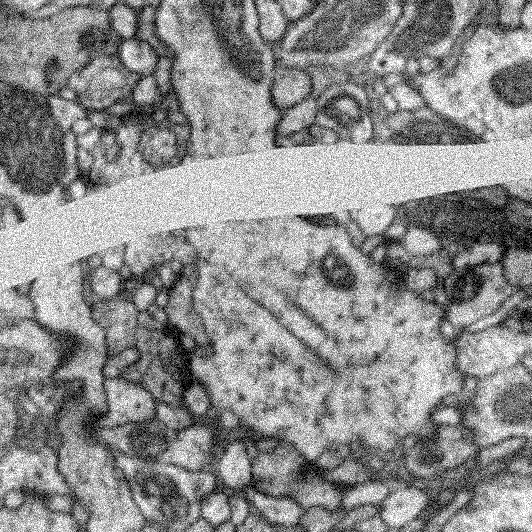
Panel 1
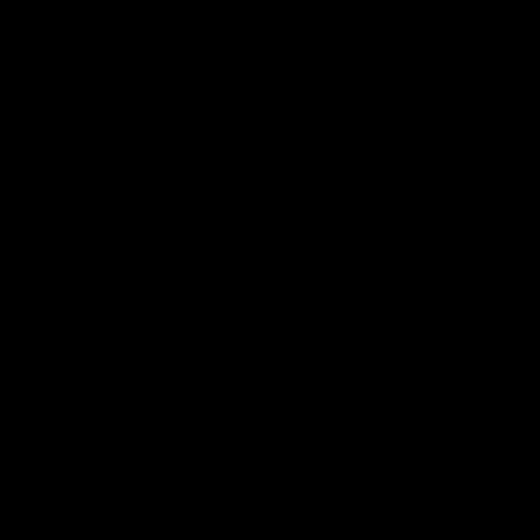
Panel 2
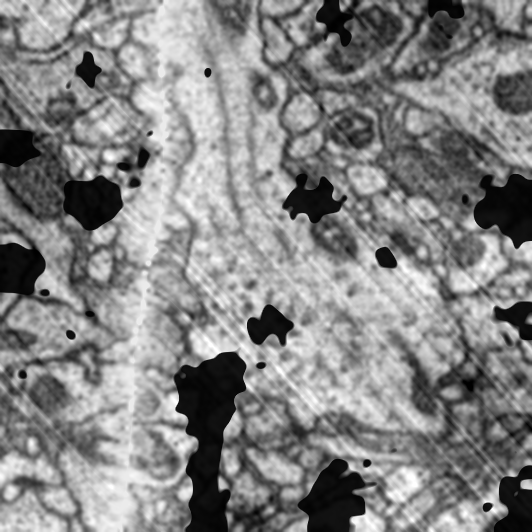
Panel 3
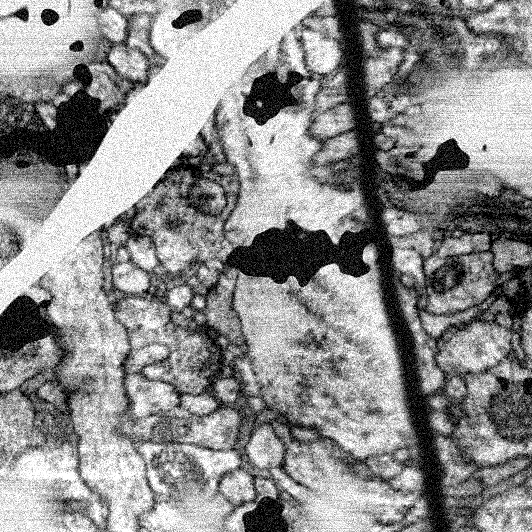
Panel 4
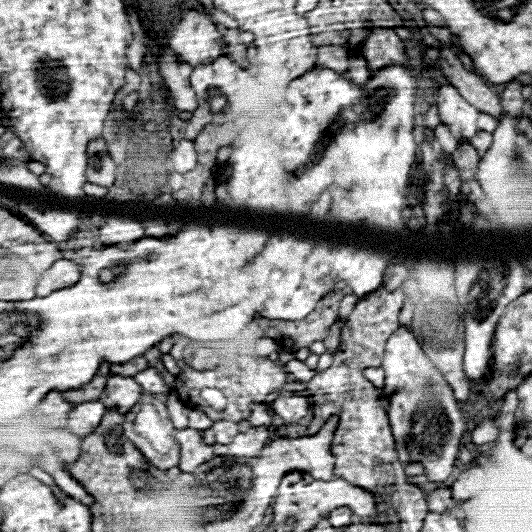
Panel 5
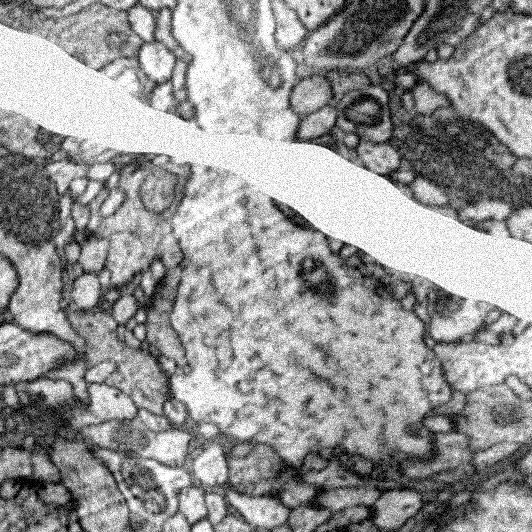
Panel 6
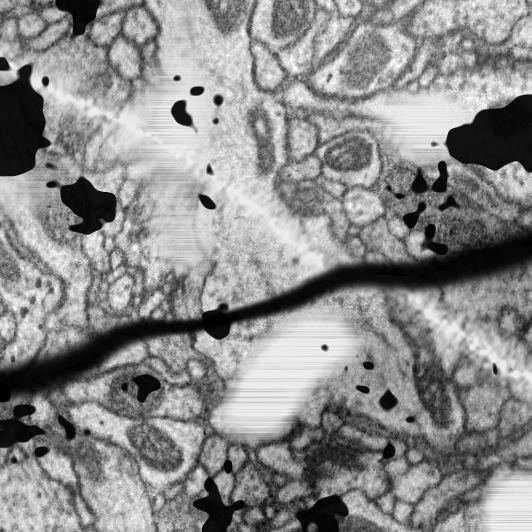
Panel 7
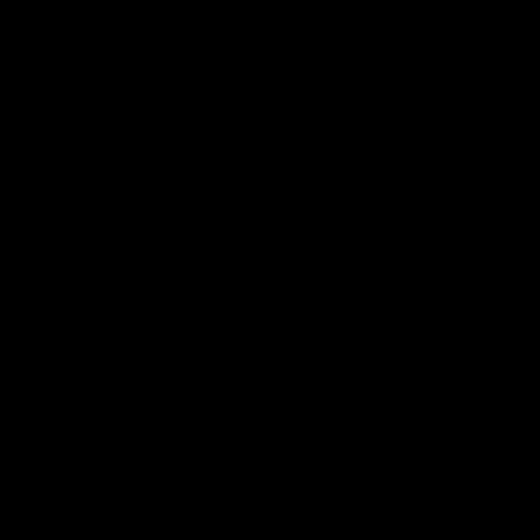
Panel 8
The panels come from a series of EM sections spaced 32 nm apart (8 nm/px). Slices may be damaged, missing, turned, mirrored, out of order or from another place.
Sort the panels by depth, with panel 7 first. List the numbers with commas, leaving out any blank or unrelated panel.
7, 5, 3, 6, 1, 4

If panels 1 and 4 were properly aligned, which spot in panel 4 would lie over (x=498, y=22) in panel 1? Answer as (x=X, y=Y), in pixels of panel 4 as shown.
(x=516, y=61)

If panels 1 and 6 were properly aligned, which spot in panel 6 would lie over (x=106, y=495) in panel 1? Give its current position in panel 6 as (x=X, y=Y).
(x=95, y=485)

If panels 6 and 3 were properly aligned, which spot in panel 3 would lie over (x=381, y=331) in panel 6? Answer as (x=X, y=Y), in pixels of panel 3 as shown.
(x=395, y=287)

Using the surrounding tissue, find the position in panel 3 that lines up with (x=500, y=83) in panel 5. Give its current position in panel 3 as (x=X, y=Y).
(x=425, y=531)

